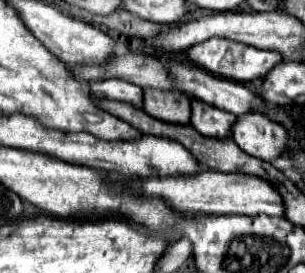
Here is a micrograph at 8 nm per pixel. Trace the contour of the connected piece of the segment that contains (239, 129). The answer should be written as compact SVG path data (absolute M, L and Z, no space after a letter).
M257 112L237 118L233 126L233 140L241 150L261 160L273 160L289 152L287 130Z

